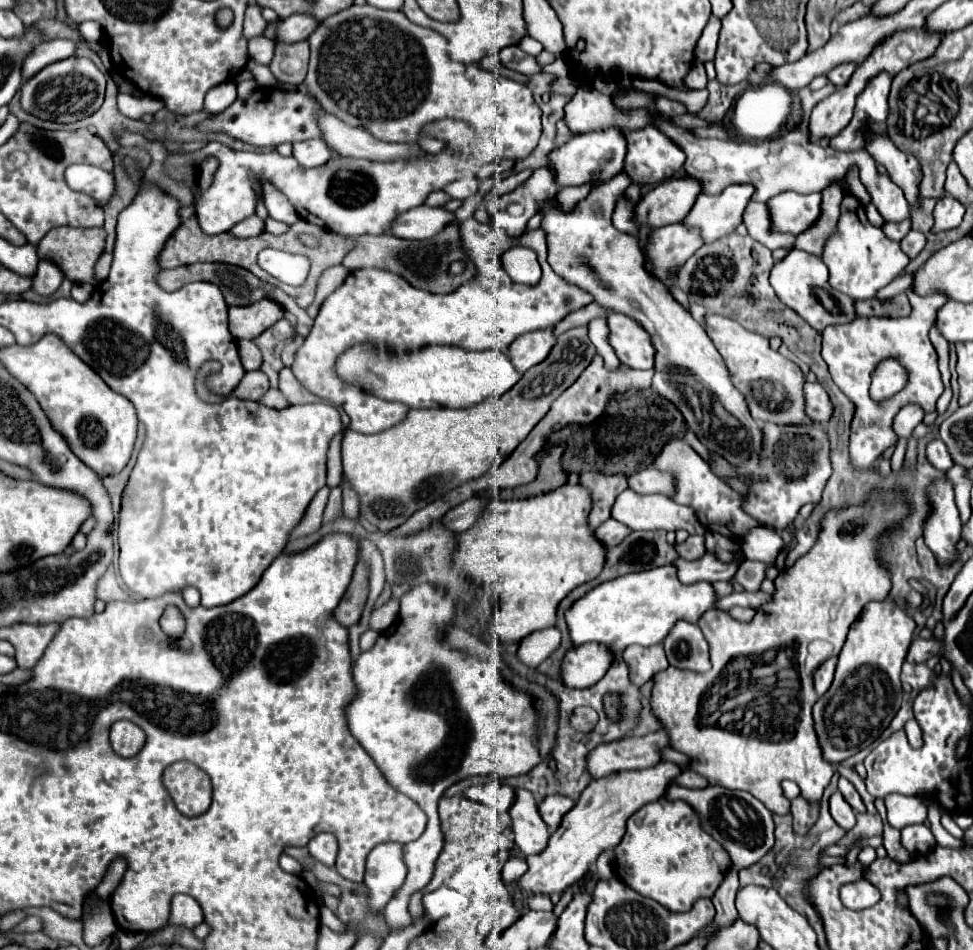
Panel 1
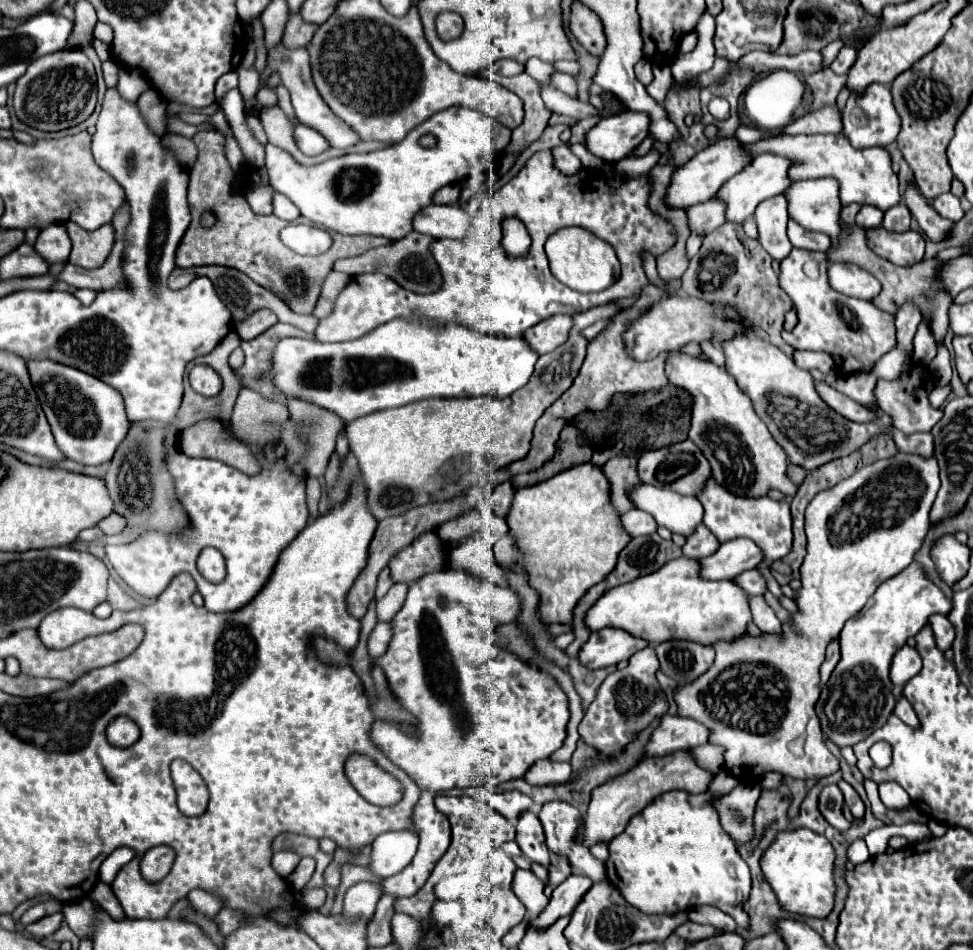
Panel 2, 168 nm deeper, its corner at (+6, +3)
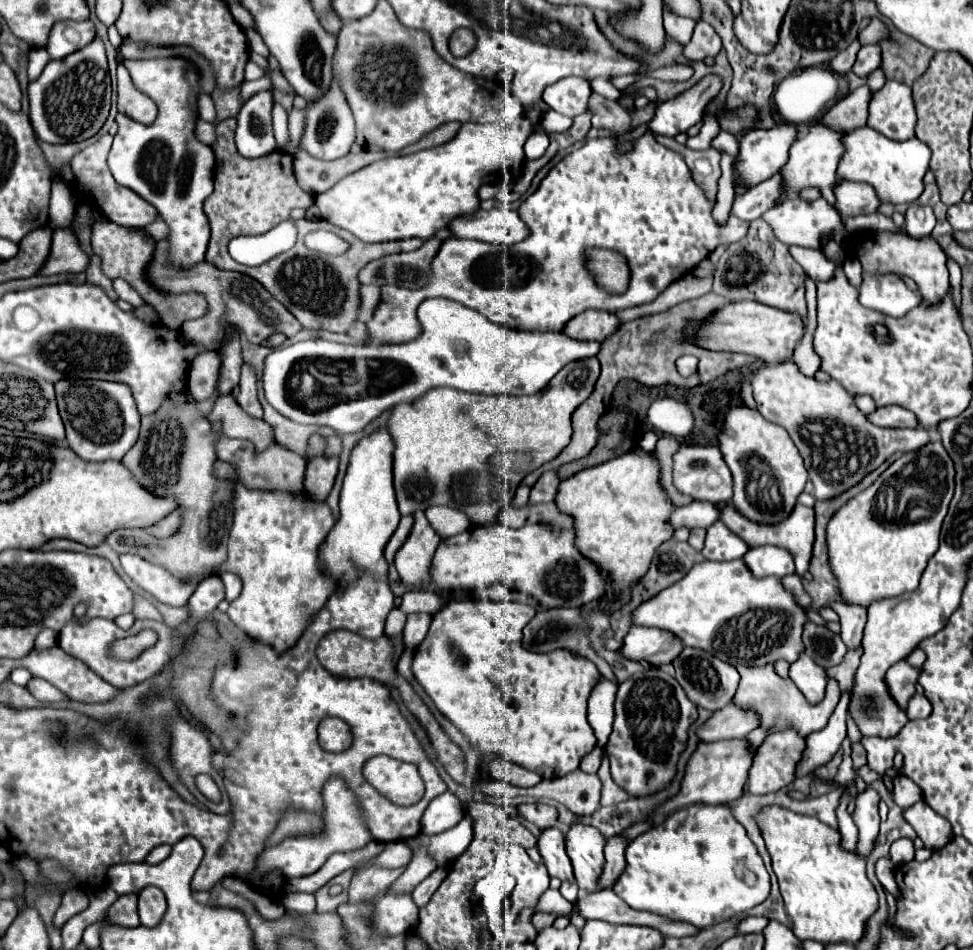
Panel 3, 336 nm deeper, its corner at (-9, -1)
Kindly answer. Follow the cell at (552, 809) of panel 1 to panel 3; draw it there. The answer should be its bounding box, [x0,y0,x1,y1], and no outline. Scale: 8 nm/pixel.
[565,824,607,892]

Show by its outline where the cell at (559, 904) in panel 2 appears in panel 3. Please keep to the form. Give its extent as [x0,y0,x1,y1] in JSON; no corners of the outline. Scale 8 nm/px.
[599,836,627,890]

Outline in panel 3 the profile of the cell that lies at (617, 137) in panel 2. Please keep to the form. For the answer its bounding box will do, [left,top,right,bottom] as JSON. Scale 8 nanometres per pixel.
[647,74,721,136]

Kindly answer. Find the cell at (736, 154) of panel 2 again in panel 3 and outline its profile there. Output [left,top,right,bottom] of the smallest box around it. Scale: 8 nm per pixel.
[733,124,797,188]

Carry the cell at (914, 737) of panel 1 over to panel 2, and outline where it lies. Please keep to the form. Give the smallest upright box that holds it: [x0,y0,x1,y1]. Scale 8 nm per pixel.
[894,696,918,726]

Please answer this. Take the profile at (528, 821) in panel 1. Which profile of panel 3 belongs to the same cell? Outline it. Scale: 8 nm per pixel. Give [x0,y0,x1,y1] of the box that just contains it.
[537,828,573,880]

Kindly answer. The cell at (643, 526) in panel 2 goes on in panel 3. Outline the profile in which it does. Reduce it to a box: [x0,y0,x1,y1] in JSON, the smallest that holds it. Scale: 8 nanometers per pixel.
[669,502,719,530]

